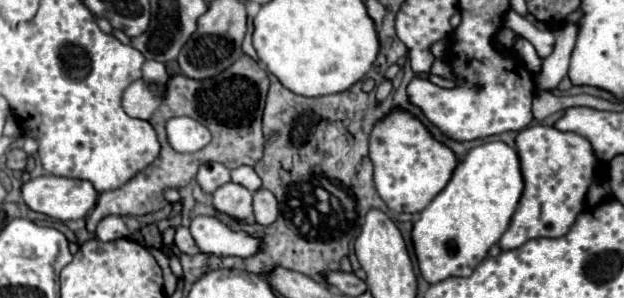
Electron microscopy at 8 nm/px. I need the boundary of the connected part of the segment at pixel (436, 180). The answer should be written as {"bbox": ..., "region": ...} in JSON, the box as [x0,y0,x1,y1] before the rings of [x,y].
{"bbox":[369,106,459,212],"region":[[[401,106],[373,126],[369,158],[373,162],[377,194],[393,212],[421,212],[447,186],[459,164],[455,152],[437,142],[423,122]]]}

